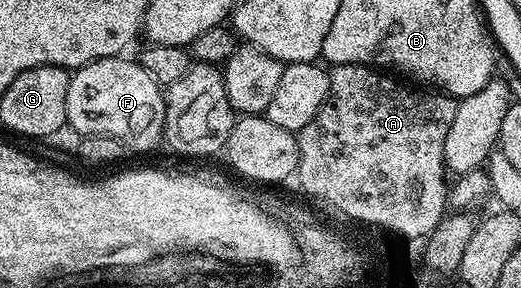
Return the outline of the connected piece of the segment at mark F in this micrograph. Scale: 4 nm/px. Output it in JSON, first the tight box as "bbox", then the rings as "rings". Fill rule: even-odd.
{"bbox":[66,55,164,153],"rings":[[[117,55],[115,57],[103,57],[101,61],[91,61],[89,65],[82,65],[75,70],[70,76],[70,91],[66,91],[66,115],[68,116],[67,124],[72,125],[72,129],[79,135],[84,137],[113,137],[124,144],[125,150],[136,153],[144,153],[147,149],[152,149],[156,144],[161,144],[164,135],[164,93],[159,81],[156,81],[151,75],[146,72],[135,60],[123,61],[123,56]]]}

